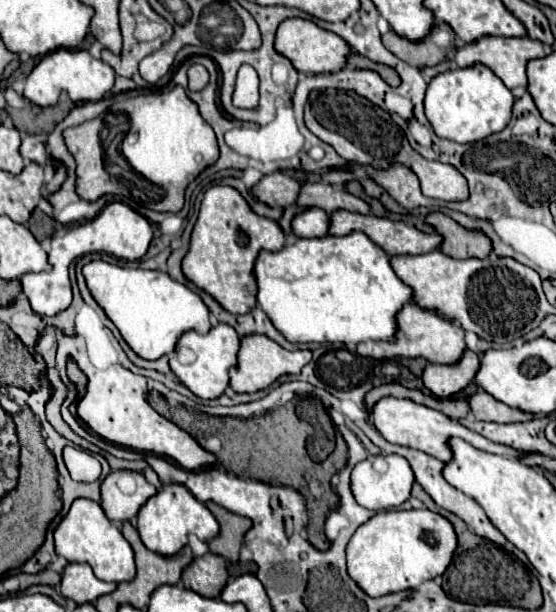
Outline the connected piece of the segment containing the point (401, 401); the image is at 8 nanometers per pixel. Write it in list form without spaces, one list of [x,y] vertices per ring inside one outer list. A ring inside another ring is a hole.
[[[393,396],[381,398],[371,408],[371,422],[387,442],[421,450],[421,452],[437,458],[437,460],[451,460],[451,452],[449,452],[449,444],[447,444],[447,440],[451,436],[461,436],[465,442],[469,442],[469,444],[473,444],[481,450],[493,452],[493,454],[501,454],[501,456],[509,456],[509,458],[519,458],[521,456],[517,450],[511,450],[509,446],[503,446],[503,444],[495,444],[495,442],[483,438],[481,434],[467,430],[457,420],[449,420],[445,414],[441,414],[437,410],[431,410],[423,404],[417,404],[409,398],[393,398]]]

